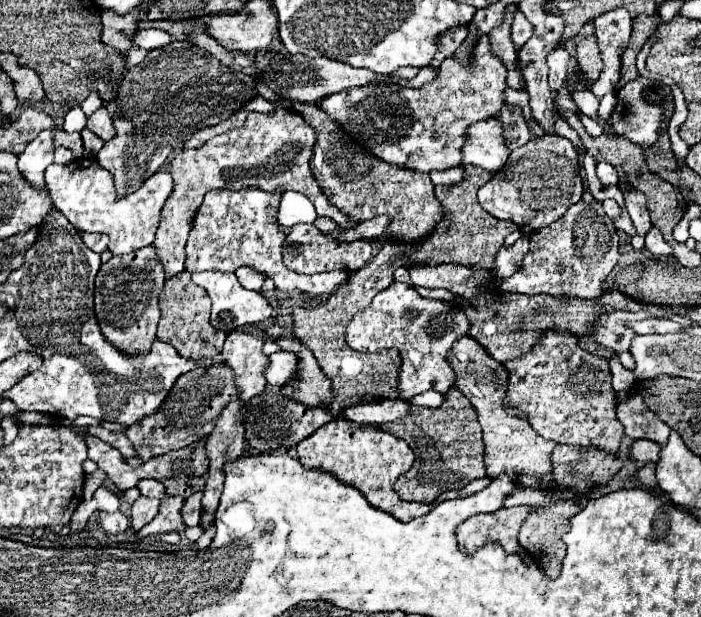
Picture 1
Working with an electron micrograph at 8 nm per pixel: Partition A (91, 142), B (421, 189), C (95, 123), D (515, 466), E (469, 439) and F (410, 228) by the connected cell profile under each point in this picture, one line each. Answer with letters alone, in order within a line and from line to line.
A
B F
C
D
E

